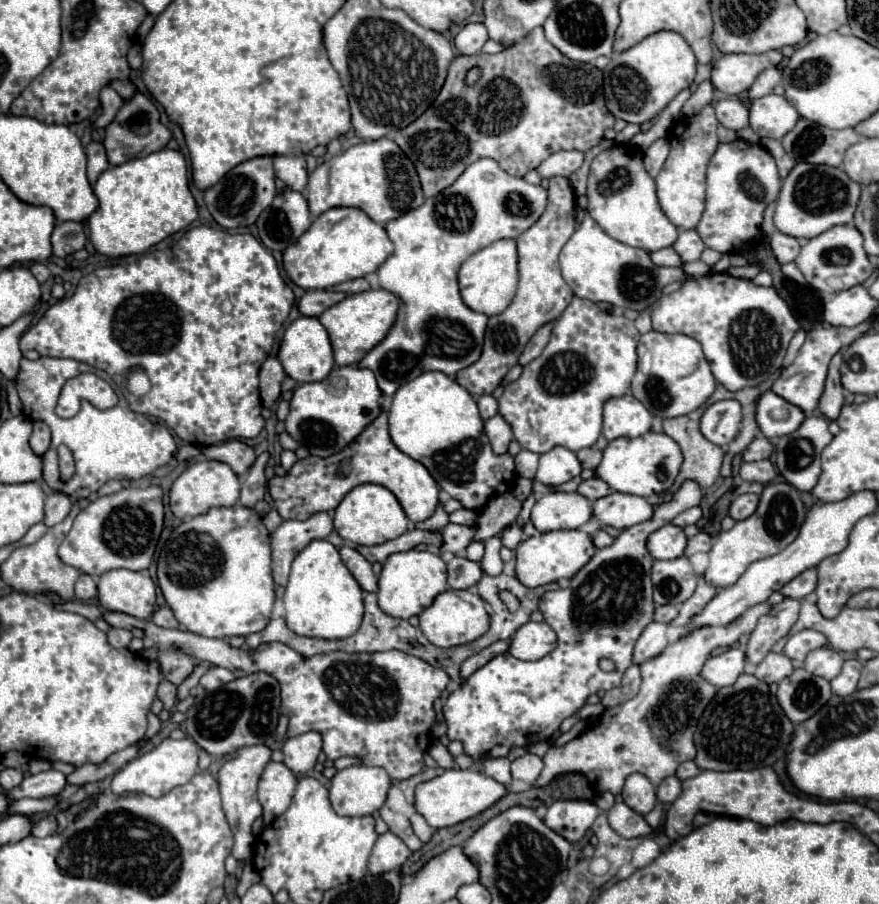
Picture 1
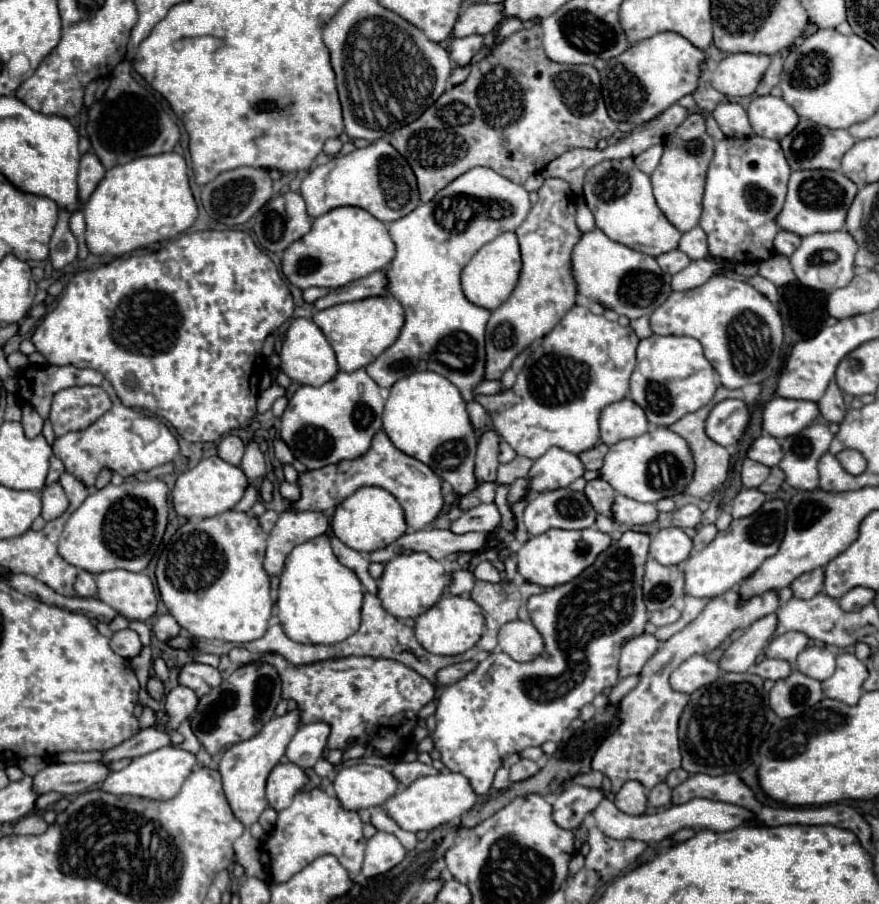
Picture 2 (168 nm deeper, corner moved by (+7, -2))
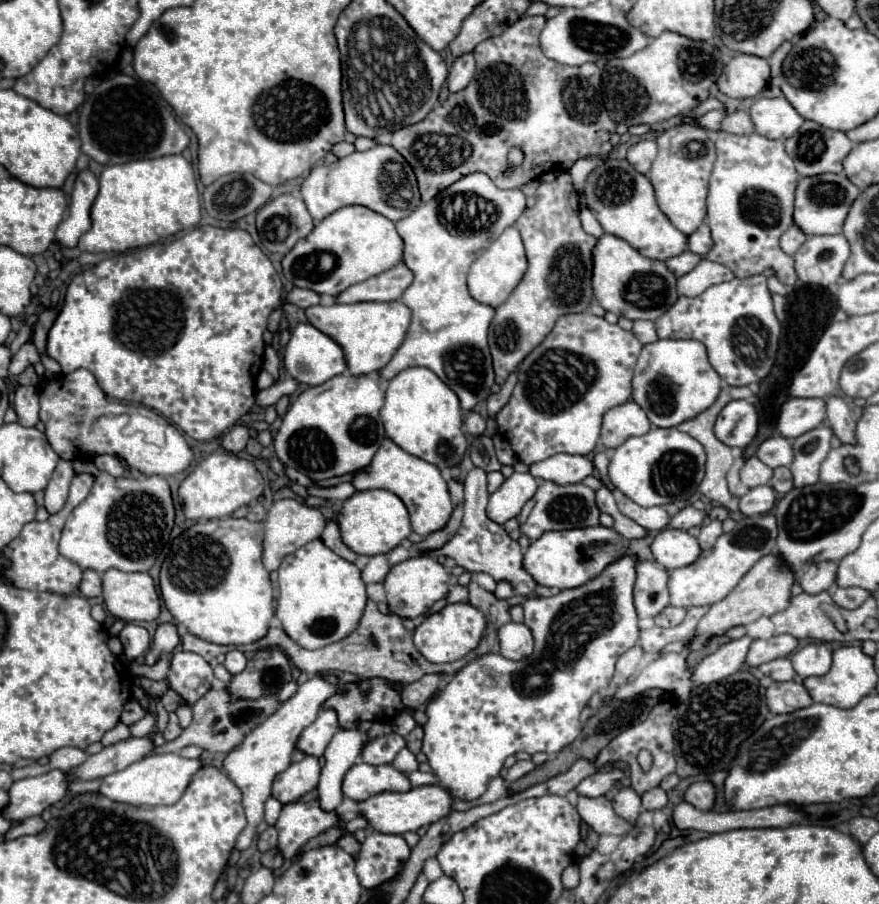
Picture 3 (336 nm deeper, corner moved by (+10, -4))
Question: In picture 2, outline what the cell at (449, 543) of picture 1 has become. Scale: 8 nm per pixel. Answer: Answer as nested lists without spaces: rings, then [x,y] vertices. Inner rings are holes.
[[[481,503],[469,511],[463,513],[463,517],[459,517],[453,525],[451,531],[453,533],[469,533],[469,531],[493,531],[499,527],[501,521],[501,513],[497,509],[495,503]]]

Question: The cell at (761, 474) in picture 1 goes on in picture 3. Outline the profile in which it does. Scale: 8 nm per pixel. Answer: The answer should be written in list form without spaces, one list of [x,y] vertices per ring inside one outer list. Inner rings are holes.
[[[750,457],[744,467],[740,469],[740,481],[752,489],[752,487],[758,487],[758,485],[766,485],[772,477],[772,469],[766,467],[758,457]]]

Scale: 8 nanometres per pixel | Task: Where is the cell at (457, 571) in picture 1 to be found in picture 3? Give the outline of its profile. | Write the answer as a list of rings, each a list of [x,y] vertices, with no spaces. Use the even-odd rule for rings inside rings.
[[[452,585],[448,593],[448,603],[460,603],[460,601],[468,601],[468,589],[462,585]]]

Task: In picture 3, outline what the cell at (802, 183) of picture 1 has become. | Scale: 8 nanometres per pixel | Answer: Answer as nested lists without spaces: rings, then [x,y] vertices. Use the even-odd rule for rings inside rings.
[[[822,173],[816,177],[802,177],[796,187],[796,199],[794,199],[794,225],[802,229],[804,235],[830,235],[840,233],[842,223],[848,215],[850,205],[858,197],[860,189],[850,183],[850,179],[840,173]]]

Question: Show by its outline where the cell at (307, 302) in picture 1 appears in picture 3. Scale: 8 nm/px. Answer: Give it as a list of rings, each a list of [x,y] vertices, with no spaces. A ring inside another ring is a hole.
[[[404,263],[370,277],[362,283],[348,287],[336,297],[336,303],[360,303],[360,301],[396,301],[402,291],[412,283],[412,273]]]

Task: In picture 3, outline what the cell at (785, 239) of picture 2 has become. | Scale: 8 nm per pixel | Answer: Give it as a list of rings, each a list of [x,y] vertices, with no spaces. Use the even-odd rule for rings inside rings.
[[[792,225],[792,227],[780,237],[780,247],[782,247],[784,253],[794,255],[794,251],[798,251],[798,247],[800,247],[804,241],[806,241],[806,235],[804,235],[796,225]]]

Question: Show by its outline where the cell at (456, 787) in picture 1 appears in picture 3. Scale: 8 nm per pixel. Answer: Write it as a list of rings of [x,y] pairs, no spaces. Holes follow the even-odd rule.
[[[422,785],[414,787],[406,793],[378,793],[360,803],[362,815],[370,821],[372,829],[380,833],[396,833],[402,835],[406,831],[418,831],[424,825],[432,825],[438,819],[444,819],[452,811],[454,797],[442,785]]]

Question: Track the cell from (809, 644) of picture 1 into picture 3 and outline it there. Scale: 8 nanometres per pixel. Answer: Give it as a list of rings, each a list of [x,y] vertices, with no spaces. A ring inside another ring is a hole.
[[[776,635],[770,639],[756,639],[750,645],[746,663],[750,667],[760,667],[762,663],[768,663],[772,659],[788,657],[796,649],[798,649],[798,639],[794,639],[792,635]]]

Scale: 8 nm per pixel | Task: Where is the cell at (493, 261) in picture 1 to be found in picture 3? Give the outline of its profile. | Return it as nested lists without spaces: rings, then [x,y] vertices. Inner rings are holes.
[[[508,227],[470,267],[468,273],[468,291],[470,295],[490,307],[498,307],[502,305],[508,295],[516,289],[516,285],[520,283],[522,275],[526,271],[526,253],[524,253],[524,245],[520,239],[520,233],[516,227]]]

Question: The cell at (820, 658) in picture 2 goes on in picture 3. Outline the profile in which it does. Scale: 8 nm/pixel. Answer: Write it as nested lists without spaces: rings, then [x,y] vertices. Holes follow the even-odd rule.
[[[812,643],[792,653],[790,661],[794,665],[794,671],[806,679],[814,675],[826,675],[832,667],[832,653],[824,643]]]

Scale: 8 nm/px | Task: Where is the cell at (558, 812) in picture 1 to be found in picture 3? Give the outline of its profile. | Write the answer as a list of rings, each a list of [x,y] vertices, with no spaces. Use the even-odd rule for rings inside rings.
[[[604,769],[604,771],[596,771],[594,775],[586,777],[578,787],[576,787],[576,793],[578,795],[584,795],[584,797],[590,797],[590,799],[596,799],[596,797],[602,797],[606,795],[614,781],[618,777],[624,777],[624,773],[620,769]]]

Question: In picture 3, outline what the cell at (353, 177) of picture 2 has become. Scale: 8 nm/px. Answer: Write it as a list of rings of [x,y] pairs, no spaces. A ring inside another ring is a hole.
[[[374,145],[368,151],[354,151],[332,165],[314,167],[302,181],[300,193],[316,223],[346,205],[364,205],[390,221],[400,221],[422,203],[412,167],[390,145]]]

